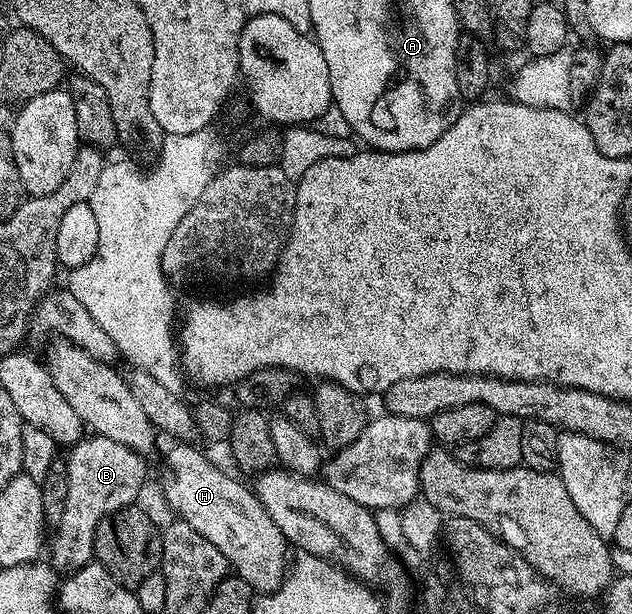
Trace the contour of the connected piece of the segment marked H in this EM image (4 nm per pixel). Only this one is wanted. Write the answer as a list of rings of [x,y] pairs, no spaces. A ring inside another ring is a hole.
[[[174,444],[170,455],[166,458],[166,466],[170,469],[170,475],[166,478],[166,502],[175,510],[181,521],[192,524],[204,540],[216,544],[220,552],[224,552],[229,569],[237,577],[244,579],[246,583],[259,595],[271,594],[285,580],[288,573],[288,558],[286,562],[286,550],[288,543],[280,528],[268,516],[268,512],[260,504],[257,494],[249,485],[237,482],[230,474],[224,474],[214,462],[204,458],[194,444]]]

